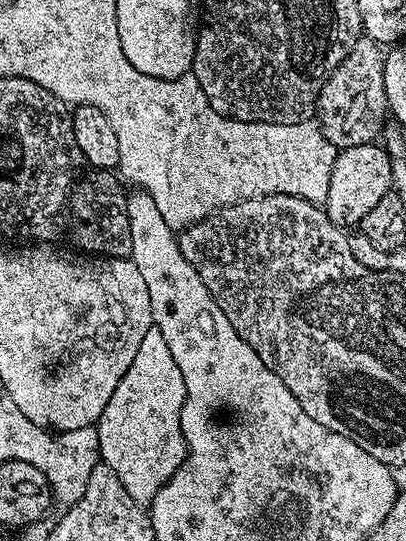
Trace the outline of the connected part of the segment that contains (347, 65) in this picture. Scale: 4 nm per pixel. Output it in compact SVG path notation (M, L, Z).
M363 35L322 84L316 106L316 124L335 150L373 145L383 136L388 121L384 91L385 62L383 46Z

